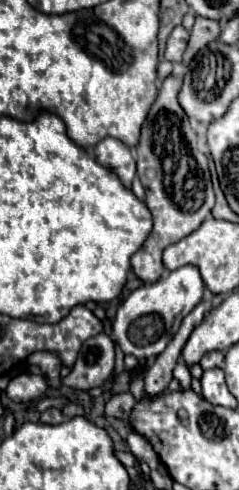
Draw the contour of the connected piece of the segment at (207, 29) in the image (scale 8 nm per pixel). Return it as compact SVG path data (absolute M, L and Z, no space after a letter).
M196 17L196 23L190 31L190 41L188 41L188 49L184 53L184 59L182 63L190 63L192 57L204 49L208 43L216 41L218 39L218 33L220 33L220 23L218 21L210 21L210 19L204 19L204 17Z

